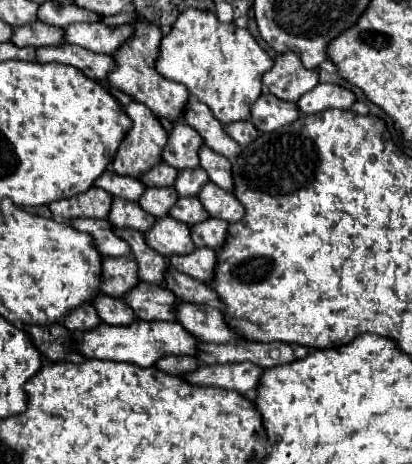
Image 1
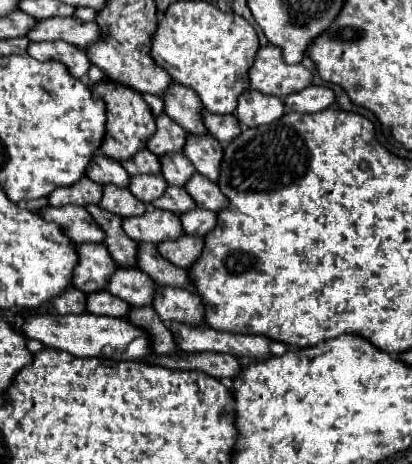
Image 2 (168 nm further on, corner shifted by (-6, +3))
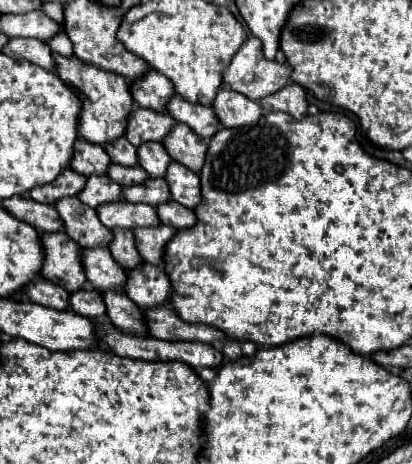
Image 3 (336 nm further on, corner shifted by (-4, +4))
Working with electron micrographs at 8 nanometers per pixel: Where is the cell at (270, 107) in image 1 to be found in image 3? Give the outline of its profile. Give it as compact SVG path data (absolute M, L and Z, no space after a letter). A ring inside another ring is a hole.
M221 89L217 93L217 99L213 101L213 109L217 117L221 119L223 127L245 127L253 125L261 119L263 109L257 101L251 101L249 97L231 91L231 89Z

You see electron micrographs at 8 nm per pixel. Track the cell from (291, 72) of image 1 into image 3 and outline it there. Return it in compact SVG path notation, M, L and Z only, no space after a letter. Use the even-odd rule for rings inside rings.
M249 37L233 57L229 71L225 71L223 83L253 101L259 101L285 87L289 79L291 67L265 59L261 41L257 37Z

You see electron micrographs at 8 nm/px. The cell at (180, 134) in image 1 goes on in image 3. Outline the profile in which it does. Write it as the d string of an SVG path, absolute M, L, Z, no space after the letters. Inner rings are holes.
M139 107L137 111L133 111L133 119L129 119L129 131L125 133L125 137L135 147L139 147L145 141L161 143L161 139L169 135L173 125L175 125L175 119L171 115Z

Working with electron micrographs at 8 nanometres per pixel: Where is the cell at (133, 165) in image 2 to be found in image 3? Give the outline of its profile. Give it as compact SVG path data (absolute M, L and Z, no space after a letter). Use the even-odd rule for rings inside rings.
M117 139L117 143L111 143L109 147L105 147L105 151L109 153L113 163L119 163L125 167L133 167L139 163L137 147L133 147L127 139Z

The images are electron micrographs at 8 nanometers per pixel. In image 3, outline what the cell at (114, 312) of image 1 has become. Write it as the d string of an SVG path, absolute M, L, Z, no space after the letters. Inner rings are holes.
M81 289L77 293L71 293L69 301L71 301L71 309L77 315L85 315L89 319L101 317L101 315L107 313L103 295L99 291L95 291L95 289Z

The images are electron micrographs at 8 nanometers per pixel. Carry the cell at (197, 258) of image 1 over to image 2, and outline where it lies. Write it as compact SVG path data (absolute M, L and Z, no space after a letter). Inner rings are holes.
M183 234L177 240L165 240L157 244L157 252L179 268L189 268L201 254L203 240L199 236Z

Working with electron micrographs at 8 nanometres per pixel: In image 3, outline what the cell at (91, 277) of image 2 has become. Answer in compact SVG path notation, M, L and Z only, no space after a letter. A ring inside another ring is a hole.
M67 233L43 235L45 239L45 279L65 287L69 293L79 291L87 285L83 267L83 247L69 239Z

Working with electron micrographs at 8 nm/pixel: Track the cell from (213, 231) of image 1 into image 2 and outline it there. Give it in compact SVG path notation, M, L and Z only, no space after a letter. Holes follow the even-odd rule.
M193 208L181 214L179 220L181 220L181 228L185 234L199 236L199 238L203 238L207 232L215 228L215 212L209 212L203 208Z

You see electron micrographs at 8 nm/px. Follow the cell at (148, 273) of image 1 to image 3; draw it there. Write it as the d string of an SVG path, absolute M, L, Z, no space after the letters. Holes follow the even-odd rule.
M59 199L55 207L65 223L65 233L71 239L75 239L77 243L81 243L81 247L109 247L111 245L113 231L101 223L101 219L93 207L87 207L79 199Z

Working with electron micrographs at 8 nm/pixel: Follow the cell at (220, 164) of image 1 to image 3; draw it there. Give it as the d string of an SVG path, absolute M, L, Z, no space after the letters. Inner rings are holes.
M177 123L173 131L165 137L163 145L173 161L179 161L195 173L199 173L205 165L205 153L209 149L209 143L193 133L191 127L185 127L185 123Z

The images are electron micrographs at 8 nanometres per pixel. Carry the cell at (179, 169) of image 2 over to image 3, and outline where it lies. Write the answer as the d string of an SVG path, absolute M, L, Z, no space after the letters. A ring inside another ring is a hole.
M143 143L139 149L139 165L149 173L149 177L163 177L169 163L173 161L165 151L163 143Z

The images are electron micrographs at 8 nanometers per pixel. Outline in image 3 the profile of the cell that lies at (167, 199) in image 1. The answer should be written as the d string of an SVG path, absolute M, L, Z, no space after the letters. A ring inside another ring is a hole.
M111 163L107 175L109 175L115 183L119 183L121 187L129 187L129 185L133 185L133 183L141 183L141 181L147 181L147 179L149 179L149 175L147 175L139 165L137 165L137 167L121 167L121 165Z

